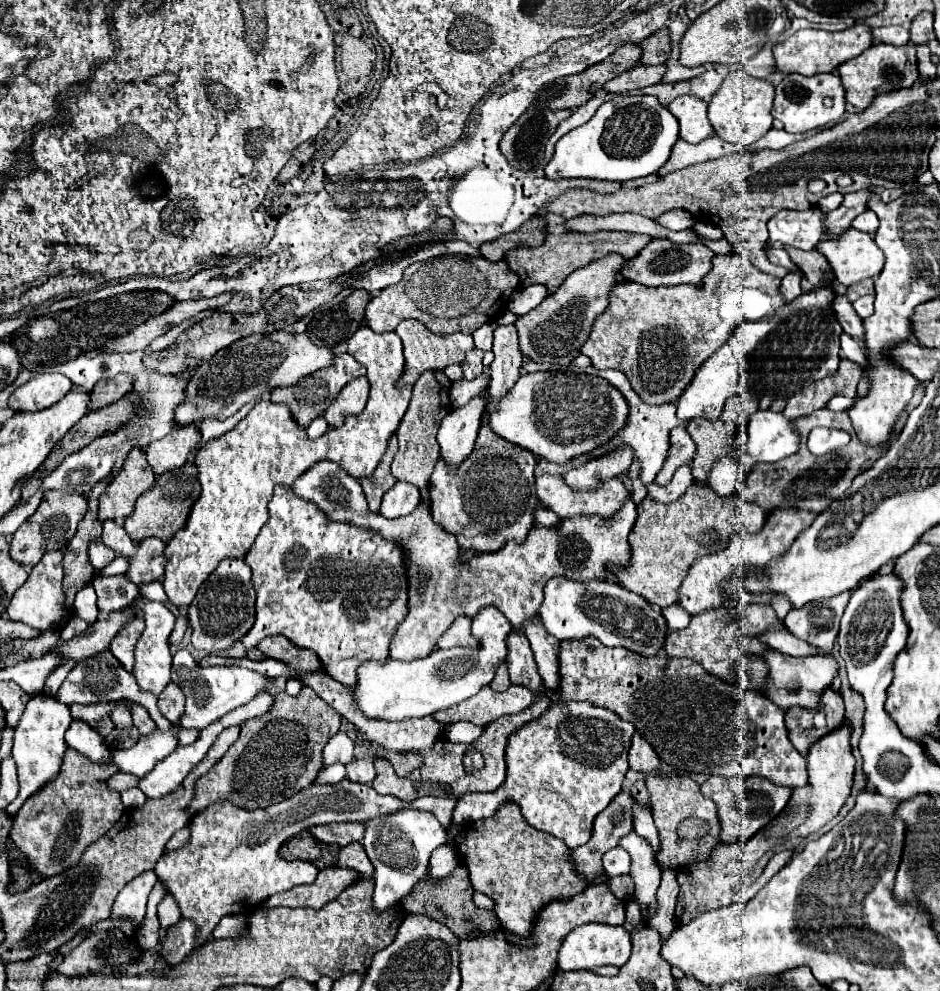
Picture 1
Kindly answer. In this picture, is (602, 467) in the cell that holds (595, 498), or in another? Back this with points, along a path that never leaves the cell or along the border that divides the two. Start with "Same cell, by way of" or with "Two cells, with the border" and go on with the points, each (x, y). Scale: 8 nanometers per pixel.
Two cells, with the border (563, 474), (564, 481), (571, 488), (581, 490), (595, 489), (598, 488), (602, 484), (602, 481), (605, 481), (606, 479), (622, 477)

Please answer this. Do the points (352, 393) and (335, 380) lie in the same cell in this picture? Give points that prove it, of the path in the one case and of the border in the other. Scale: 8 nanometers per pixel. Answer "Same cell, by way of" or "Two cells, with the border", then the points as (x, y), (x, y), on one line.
Two cells, with the border (323, 416), (326, 409), (336, 400), (338, 393), (340, 393), (348, 381), (366, 376)

